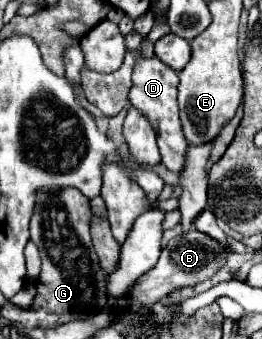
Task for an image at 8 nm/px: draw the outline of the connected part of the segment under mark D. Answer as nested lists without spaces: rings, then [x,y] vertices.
[[[130,32],[126,36],[126,46],[130,52],[136,54],[134,74],[132,74],[132,88],[130,88],[130,104],[136,106],[154,126],[158,136],[158,148],[162,154],[162,164],[172,170],[174,174],[180,174],[184,170],[184,152],[188,152],[188,142],[184,140],[180,118],[178,118],[178,72],[168,68],[164,62],[160,62],[158,56],[144,56],[140,50],[142,36],[138,32]]]

